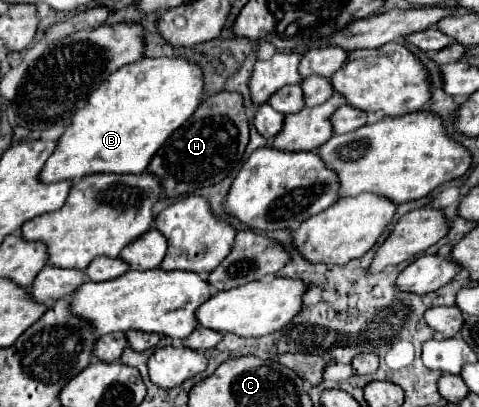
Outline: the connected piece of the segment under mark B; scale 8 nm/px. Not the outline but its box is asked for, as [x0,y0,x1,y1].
[38,58,204,184]

